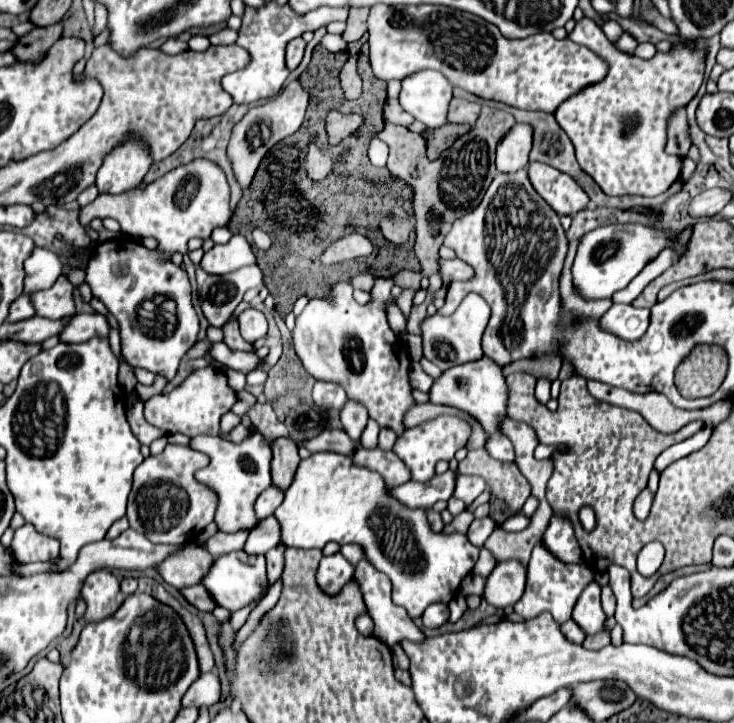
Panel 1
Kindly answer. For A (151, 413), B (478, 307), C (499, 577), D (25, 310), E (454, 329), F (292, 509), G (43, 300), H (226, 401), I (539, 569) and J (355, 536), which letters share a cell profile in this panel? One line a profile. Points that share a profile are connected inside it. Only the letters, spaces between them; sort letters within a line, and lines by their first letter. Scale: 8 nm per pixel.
A H
B E
C
D
F J
G
I

